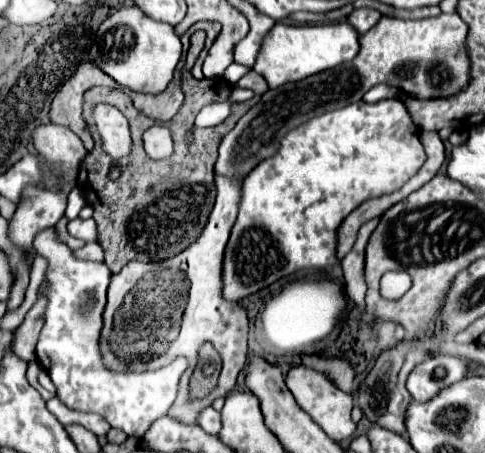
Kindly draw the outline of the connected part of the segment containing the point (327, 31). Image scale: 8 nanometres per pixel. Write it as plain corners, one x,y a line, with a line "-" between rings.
347,22
325,26
287,26
275,24
263,40
253,70
265,78
269,88
277,88
285,82
297,82
311,74
335,68
349,62
359,52
359,34

